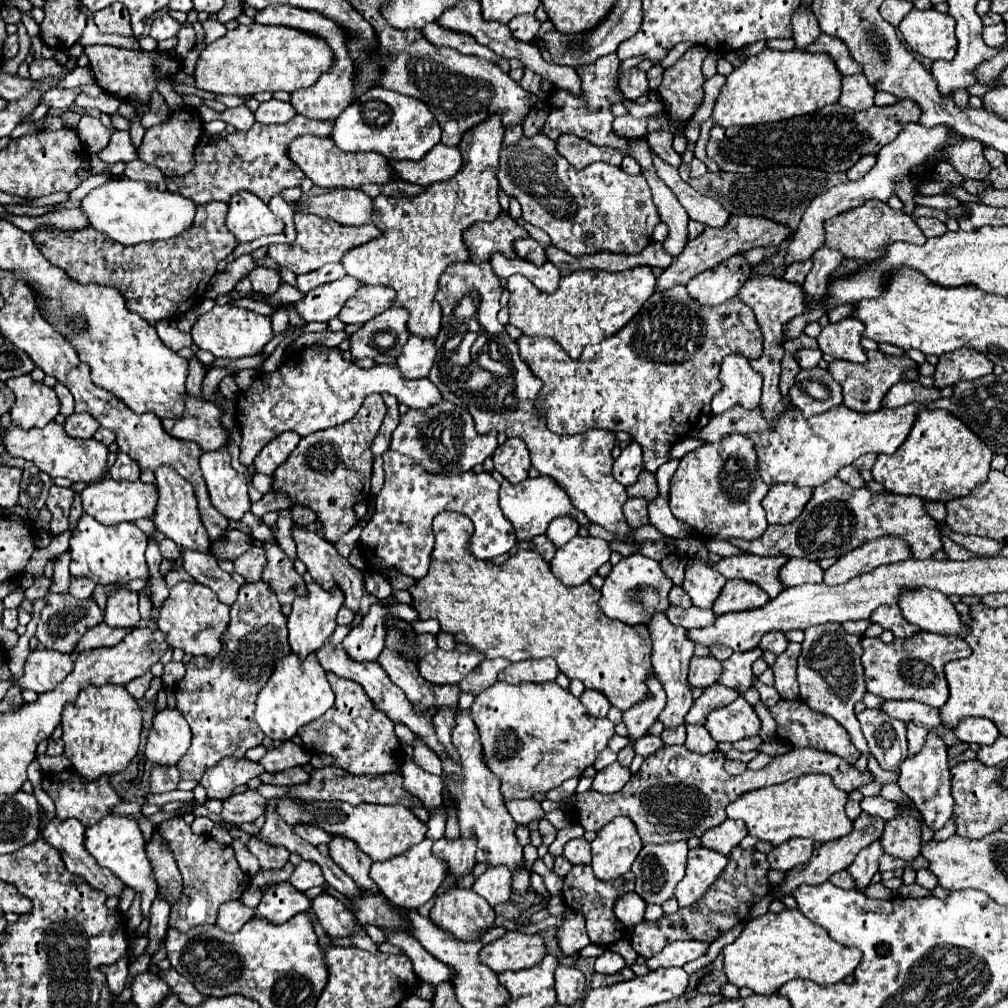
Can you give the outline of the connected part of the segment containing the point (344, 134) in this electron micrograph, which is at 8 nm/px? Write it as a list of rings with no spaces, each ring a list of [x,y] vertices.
[[[372,87],[350,107],[346,107],[344,113],[340,113],[340,117],[334,121],[332,139],[342,151],[374,151],[382,153],[386,159],[420,161],[434,145],[440,143],[440,125],[422,101],[384,87]]]

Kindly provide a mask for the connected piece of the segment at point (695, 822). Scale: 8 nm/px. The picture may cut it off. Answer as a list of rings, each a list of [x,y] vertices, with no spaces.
[[[680,745],[662,747],[644,759],[640,771],[630,777],[622,791],[602,795],[590,789],[582,793],[580,803],[576,805],[578,823],[586,831],[600,831],[604,825],[608,825],[608,821],[624,815],[630,817],[638,827],[642,843],[668,843],[680,839],[688,841],[690,837],[700,837],[704,831],[726,821],[726,807],[740,795],[754,789],[778,785],[806,773],[826,773],[834,779],[836,787],[846,793],[872,781],[870,773],[860,773],[854,765],[848,765],[840,757],[816,749],[792,749],[786,755],[774,757],[764,769],[744,771],[736,777],[724,771],[724,761],[726,757],[720,751],[698,755]]]

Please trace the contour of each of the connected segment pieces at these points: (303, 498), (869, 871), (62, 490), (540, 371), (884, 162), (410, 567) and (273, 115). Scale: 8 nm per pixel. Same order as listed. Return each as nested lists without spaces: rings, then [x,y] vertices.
[[[378,393],[366,397],[362,409],[350,421],[300,439],[286,463],[282,463],[272,475],[272,491],[286,493],[292,505],[312,509],[322,521],[326,541],[330,543],[336,543],[356,525],[356,513],[352,507],[370,497],[370,475],[374,461],[370,443],[376,437],[384,417],[386,403],[382,397]]]
[[[878,839],[872,845],[868,845],[866,849],[862,849],[862,853],[858,853],[858,857],[852,861],[852,865],[848,867],[848,873],[856,879],[856,889],[858,891],[868,887],[870,879],[878,871],[878,857],[882,857],[882,855],[884,855],[882,853],[882,843]]]
[[[58,485],[50,487],[50,495],[48,495],[48,501],[46,501],[46,507],[50,509],[54,521],[66,521],[68,519],[74,495],[76,493],[70,487],[58,487]]]
[[[676,285],[668,291],[654,293],[622,331],[598,345],[588,345],[578,359],[570,359],[556,341],[546,337],[522,335],[516,343],[520,357],[542,381],[536,411],[546,419],[550,431],[558,435],[576,435],[588,429],[626,431],[644,449],[644,469],[656,473],[656,469],[668,461],[670,447],[696,427],[702,407],[722,389],[718,383],[722,359],[730,353],[742,353],[744,357],[754,359],[762,353],[762,341],[754,311],[738,301],[738,297],[712,309],[694,301],[684,285]]]
[[[920,121],[910,123],[910,125],[906,125],[906,129],[902,129],[902,133],[898,133],[898,137],[892,143],[884,145],[878,151],[876,165],[862,179],[846,181],[836,187],[830,187],[828,191],[824,191],[810,203],[810,207],[802,215],[798,231],[792,237],[792,243],[788,245],[786,265],[812,257],[812,253],[824,245],[824,227],[822,225],[826,219],[830,219],[838,213],[844,213],[848,209],[854,209],[854,207],[862,205],[866,199],[888,201],[892,195],[896,195],[896,187],[898,187],[896,179],[908,177],[912,167],[926,161],[926,157],[940,157],[940,159],[948,161],[962,177],[972,177],[972,179],[982,179],[982,181],[988,177],[988,173],[992,169],[982,155],[982,143],[976,143],[974,139],[964,139],[962,135],[954,133],[954,129],[948,125],[924,127]]]
[[[388,449],[384,455],[384,487],[376,495],[376,511],[362,529],[360,551],[364,551],[368,567],[388,579],[390,571],[422,579],[432,561],[432,519],[442,511],[460,511],[474,523],[468,549],[476,559],[492,559],[510,551],[516,545],[514,527],[506,521],[498,505],[500,485],[490,473],[458,473],[442,477],[428,473],[412,457]]]
[[[276,99],[260,103],[260,107],[256,109],[256,121],[260,123],[288,123],[294,117],[296,113],[292,105],[284,101],[276,101]]]

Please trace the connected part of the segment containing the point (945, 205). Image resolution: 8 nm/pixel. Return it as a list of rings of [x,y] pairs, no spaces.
[[[948,192],[931,197],[921,196],[918,193],[914,193],[914,199],[916,204],[940,210],[951,209],[957,207],[960,204],[960,202]]]

